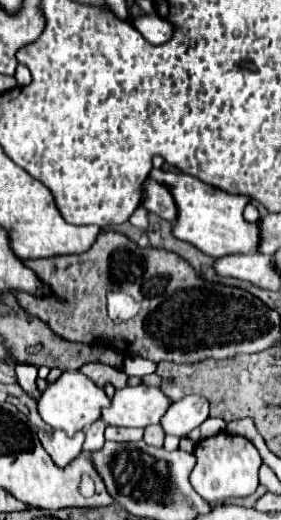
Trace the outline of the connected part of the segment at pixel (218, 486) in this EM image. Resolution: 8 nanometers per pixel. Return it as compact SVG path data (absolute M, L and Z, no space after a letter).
M217 434L213 438L207 438L197 444L195 448L197 464L189 476L193 488L201 498L205 498L209 504L225 502L225 498L237 498L237 496L249 496L257 488L257 472L261 466L259 452L255 446L243 438L243 436L229 436L229 434Z

